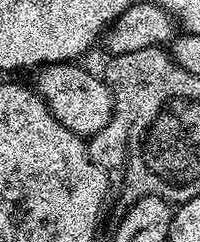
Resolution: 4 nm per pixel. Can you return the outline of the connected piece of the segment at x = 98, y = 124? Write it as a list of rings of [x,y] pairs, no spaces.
[[[79,62],[45,64],[34,73],[33,87],[47,101],[49,110],[55,115],[57,122],[61,122],[63,126],[69,126],[69,130],[73,130],[81,137],[90,138],[96,136],[101,130],[105,130],[105,126],[115,109],[115,103],[106,79],[102,75],[94,76],[89,69],[82,68],[81,65],[82,63]]]

